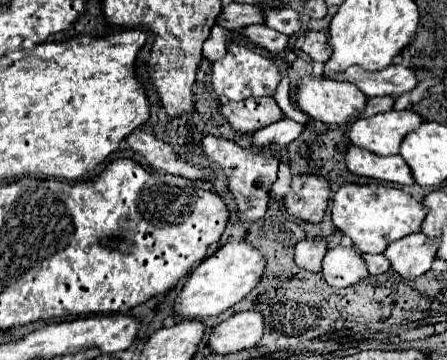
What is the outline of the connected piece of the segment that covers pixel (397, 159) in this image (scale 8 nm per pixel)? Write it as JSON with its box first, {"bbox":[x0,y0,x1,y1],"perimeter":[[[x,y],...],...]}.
{"bbox":[347,146,413,186],"perimeter":[[[349,146],[347,150],[347,168],[353,174],[393,182],[401,186],[413,184],[413,174],[409,170],[409,164],[397,154],[397,156],[377,156],[365,148]]]}

